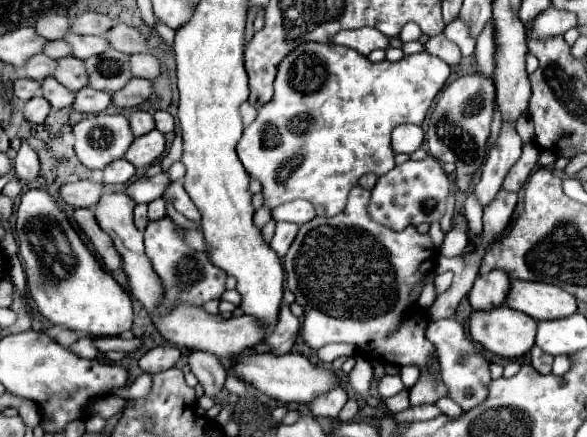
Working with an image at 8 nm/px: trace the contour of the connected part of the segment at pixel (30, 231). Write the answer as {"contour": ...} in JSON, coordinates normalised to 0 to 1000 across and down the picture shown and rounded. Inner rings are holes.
{"contour":[[[77,432],[39,442],[29,478],[32,584],[46,625],[49,670],[63,712],[90,744],[114,744],[155,771],[196,771],[227,744],[220,670],[172,616],[172,602],[148,570],[104,469]]]}

